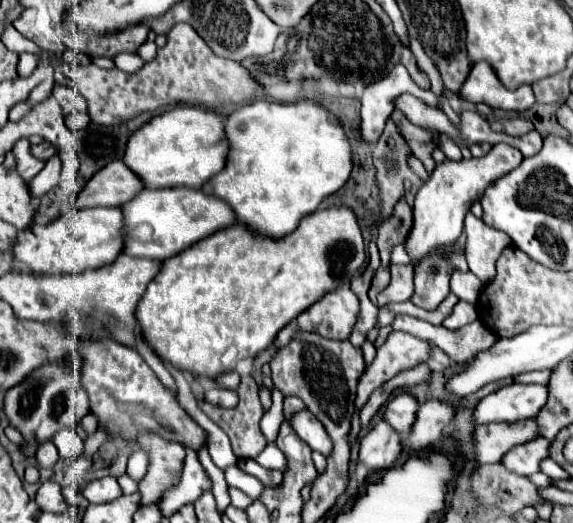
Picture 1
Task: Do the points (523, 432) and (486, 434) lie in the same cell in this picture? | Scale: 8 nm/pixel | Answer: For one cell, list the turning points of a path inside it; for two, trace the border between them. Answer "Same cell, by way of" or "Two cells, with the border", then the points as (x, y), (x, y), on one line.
Same cell, by way of (485, 439)

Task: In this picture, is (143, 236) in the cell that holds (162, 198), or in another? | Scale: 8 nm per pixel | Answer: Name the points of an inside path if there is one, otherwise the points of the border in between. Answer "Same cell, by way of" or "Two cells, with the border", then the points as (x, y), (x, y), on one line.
Same cell, by way of (130, 229)

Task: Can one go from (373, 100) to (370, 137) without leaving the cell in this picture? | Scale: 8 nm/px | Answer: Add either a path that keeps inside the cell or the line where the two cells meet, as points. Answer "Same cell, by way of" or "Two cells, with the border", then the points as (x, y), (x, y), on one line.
Same cell, by way of (369, 119)

